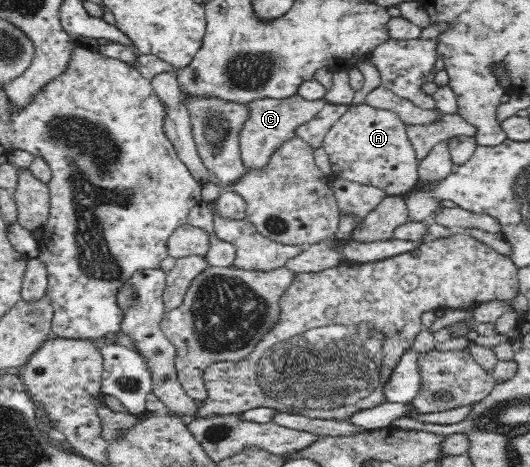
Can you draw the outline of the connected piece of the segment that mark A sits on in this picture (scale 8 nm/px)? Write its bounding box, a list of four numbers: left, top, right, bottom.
[322,104,418,195]

